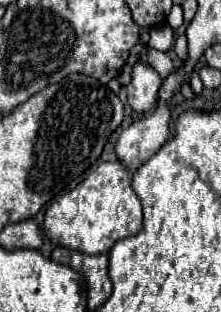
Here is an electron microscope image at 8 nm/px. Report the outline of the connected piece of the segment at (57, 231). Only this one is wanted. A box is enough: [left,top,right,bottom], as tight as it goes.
[41,160,142,254]

